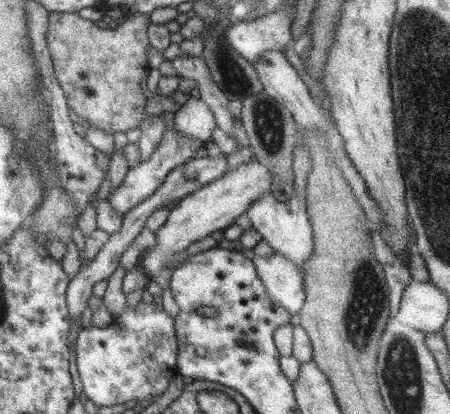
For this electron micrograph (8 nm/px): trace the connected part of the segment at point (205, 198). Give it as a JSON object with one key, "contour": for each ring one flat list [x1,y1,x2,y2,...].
{"contour":[[251,159,250,162,241,164,232,172,225,172,219,179,180,199,169,212,163,227,154,233,157,238,155,245,143,254,139,266,143,267,144,273,155,281,156,275,163,271,176,253,185,251,195,241,211,236,216,231,227,230,235,224,238,216,247,213,255,200,271,191,271,180,269,168,263,165,263,162]]}

